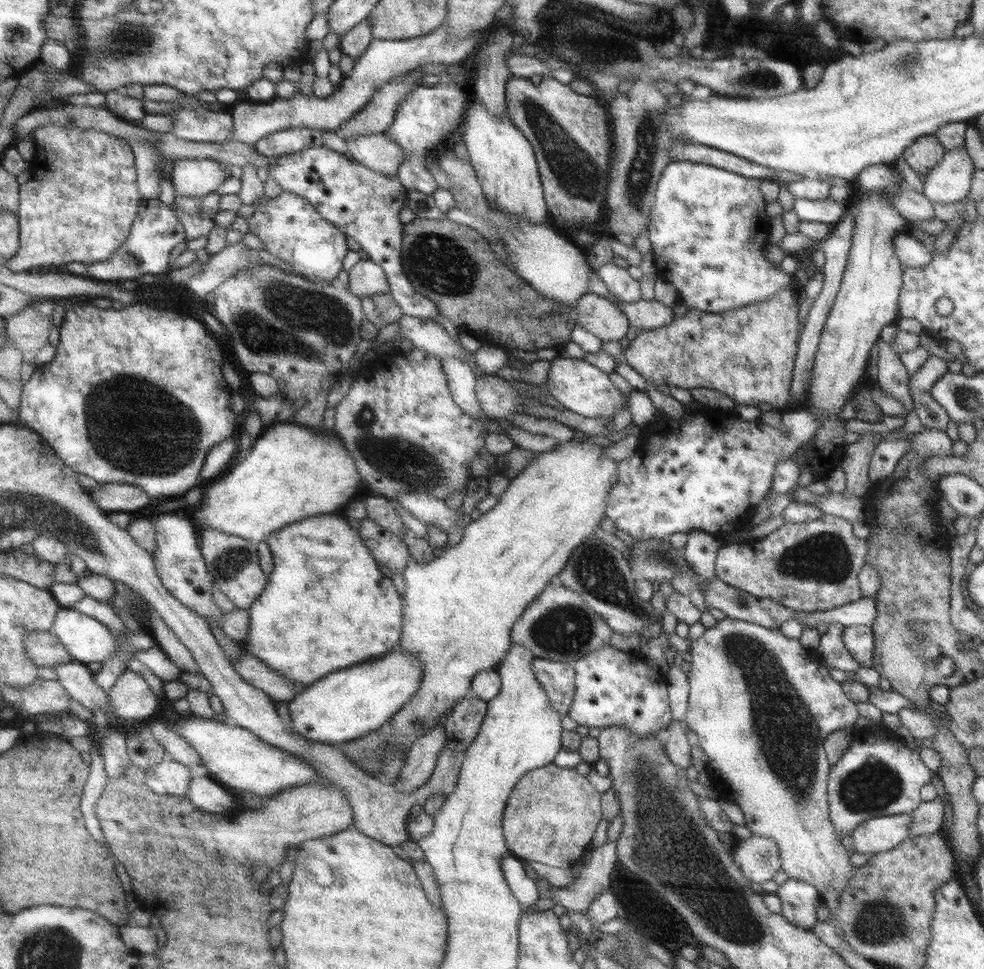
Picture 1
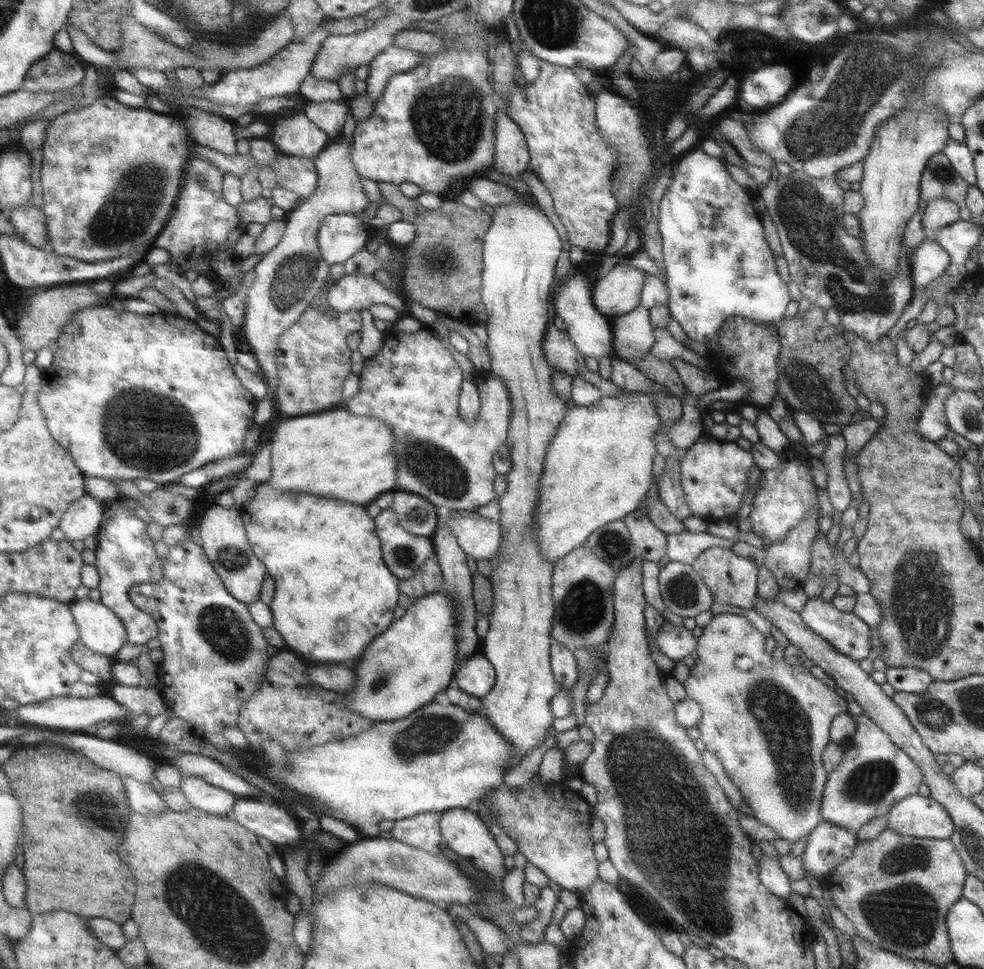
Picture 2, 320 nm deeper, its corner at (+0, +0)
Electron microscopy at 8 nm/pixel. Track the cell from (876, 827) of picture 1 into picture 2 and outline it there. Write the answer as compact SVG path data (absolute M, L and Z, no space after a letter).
M918 793L899 800L887 817L887 829L916 838L950 839L955 830L948 811L931 796Z

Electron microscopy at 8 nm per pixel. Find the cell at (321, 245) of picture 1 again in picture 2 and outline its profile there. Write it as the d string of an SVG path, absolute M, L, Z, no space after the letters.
M353 213L324 217L317 231L322 258L330 265L345 263L365 248L372 229Z

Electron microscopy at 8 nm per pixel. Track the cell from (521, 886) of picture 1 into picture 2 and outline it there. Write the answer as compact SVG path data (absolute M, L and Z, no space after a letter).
M456 808L444 811L441 813L440 828L443 842L453 851L470 860L476 868L483 870L496 879L506 876L508 871L504 866L504 854L497 845L494 835L477 816L473 808Z

